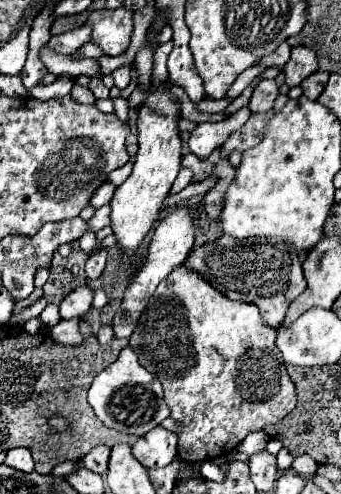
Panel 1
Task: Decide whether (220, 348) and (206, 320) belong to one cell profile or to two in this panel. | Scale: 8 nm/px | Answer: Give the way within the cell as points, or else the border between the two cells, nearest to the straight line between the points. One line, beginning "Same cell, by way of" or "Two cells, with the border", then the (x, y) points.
Same cell, by way of (214, 334)

